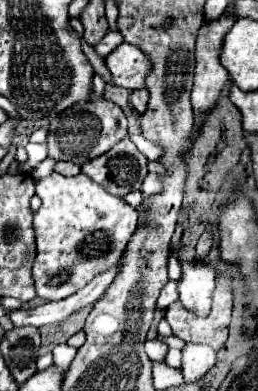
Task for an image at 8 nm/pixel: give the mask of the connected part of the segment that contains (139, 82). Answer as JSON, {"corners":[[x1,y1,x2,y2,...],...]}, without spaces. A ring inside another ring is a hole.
{"corners":[[122,43,108,57,106,65,114,77,114,85,126,89,146,87,146,77,152,71,150,57,132,43]]}

